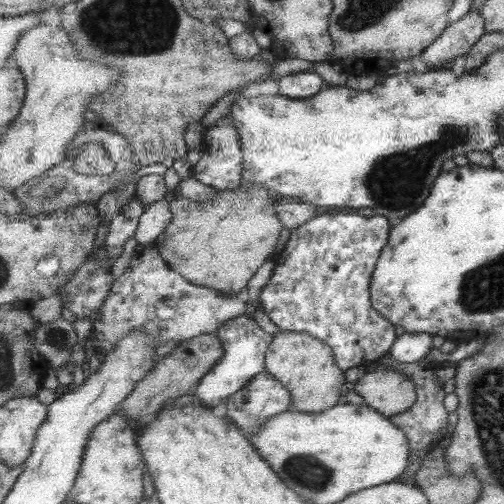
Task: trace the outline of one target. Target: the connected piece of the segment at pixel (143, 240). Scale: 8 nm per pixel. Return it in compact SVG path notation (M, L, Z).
M172 198L145 206L143 216L139 218L139 226L135 232L135 241L138 245L148 245L156 240L169 228L173 220Z

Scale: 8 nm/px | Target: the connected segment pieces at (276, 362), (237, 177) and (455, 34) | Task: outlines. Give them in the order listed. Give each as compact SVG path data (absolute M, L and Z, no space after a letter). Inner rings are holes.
M277 332L267 351L266 371L289 389L294 410L320 413L343 401L346 373L339 368L333 348L315 336L303 332Z
M228 115L218 118L205 134L207 156L194 167L194 177L218 190L234 190L241 186L245 158L237 128Z
M469 11L450 24L443 34L421 54L430 70L441 68L443 62L464 57L485 36L485 19L480 11Z

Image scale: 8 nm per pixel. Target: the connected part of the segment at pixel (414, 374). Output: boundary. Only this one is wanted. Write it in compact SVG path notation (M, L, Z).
M387 353L379 362L389 369L407 374L416 384L417 402L404 413L399 413L391 417L393 420L392 423L407 434L411 444L409 467L407 467L407 471L405 471L405 474L401 476L399 481L416 485L415 476L417 471L421 469L421 465L423 465L424 453L431 450L435 436L437 436L441 430L447 429L447 426L449 426L453 420L452 414L447 412L447 408L445 408L445 396L447 396L447 392L443 390L443 385L439 383L437 373L435 373L435 368L439 364L429 361L427 358L422 358L412 363L401 363L401 361L393 359L391 353Z

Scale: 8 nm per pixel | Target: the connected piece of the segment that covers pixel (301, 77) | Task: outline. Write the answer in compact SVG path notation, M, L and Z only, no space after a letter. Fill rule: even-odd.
M295 72L281 76L278 83L277 95L293 99L308 99L326 88L326 83L319 74L314 72Z

